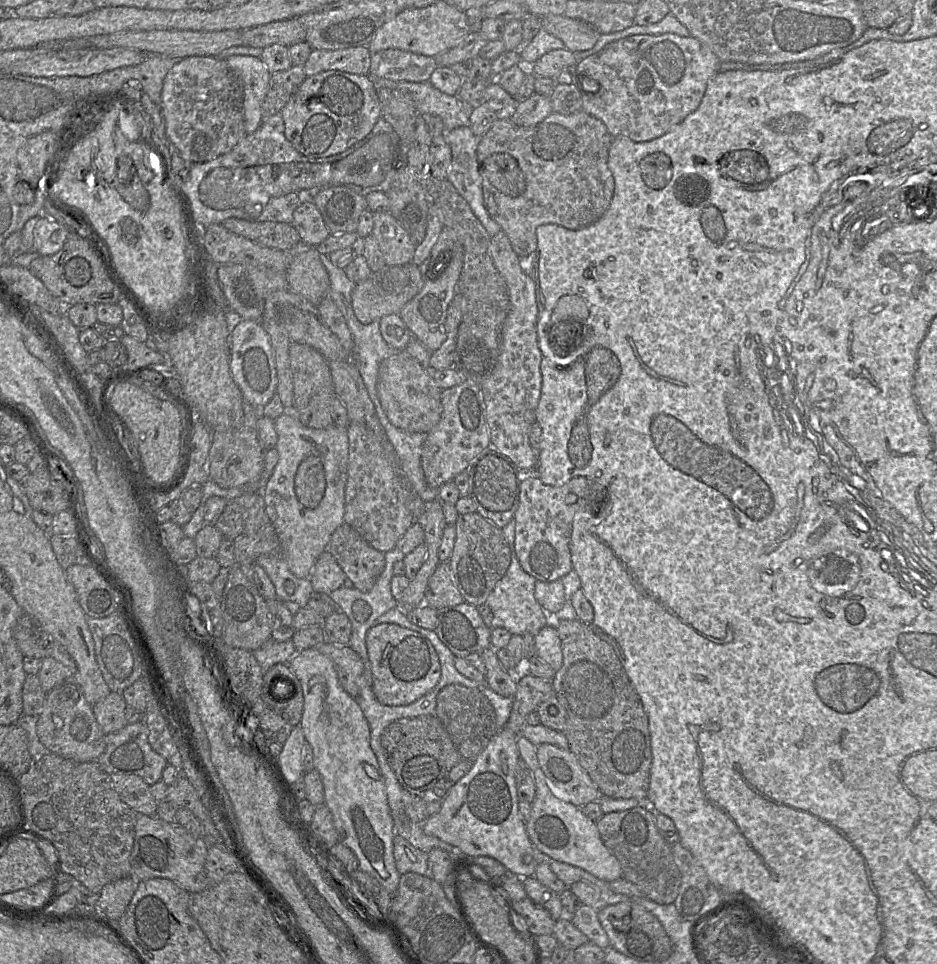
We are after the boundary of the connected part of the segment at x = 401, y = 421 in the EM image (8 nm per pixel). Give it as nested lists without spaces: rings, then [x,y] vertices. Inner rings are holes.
[[[406,351],[395,352],[380,363],[376,387],[387,418],[397,428],[410,433],[428,433],[439,422],[442,390],[435,385],[430,368]]]

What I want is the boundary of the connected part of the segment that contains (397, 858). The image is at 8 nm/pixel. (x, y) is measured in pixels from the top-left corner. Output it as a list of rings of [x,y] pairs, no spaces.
[[[394,834],[393,837],[393,857],[400,875],[413,872],[431,878],[428,853],[415,848],[409,841],[398,834]]]

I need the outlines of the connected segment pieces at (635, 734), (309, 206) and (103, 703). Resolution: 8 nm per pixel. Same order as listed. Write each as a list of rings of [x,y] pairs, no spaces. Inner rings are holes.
[[[579,619],[561,620],[556,630],[561,641],[563,663],[555,672],[552,686],[554,695],[566,711],[566,726],[562,733],[567,738],[568,750],[576,756],[602,796],[645,801],[650,786],[652,751],[648,717],[638,693],[613,647],[599,638],[590,624]]]
[[[314,201],[302,203],[294,210],[292,225],[297,230],[302,245],[316,247],[330,235]]]
[[[112,691],[92,706],[95,719],[105,735],[118,732],[128,724],[125,719],[126,706],[122,694]]]

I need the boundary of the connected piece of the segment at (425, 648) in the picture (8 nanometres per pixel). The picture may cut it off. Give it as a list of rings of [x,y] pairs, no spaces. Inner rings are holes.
[[[397,624],[376,625],[367,632],[366,646],[372,668],[373,692],[381,704],[409,705],[431,692],[440,680],[441,665],[437,652],[418,632]]]

